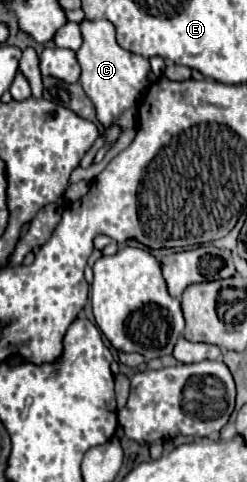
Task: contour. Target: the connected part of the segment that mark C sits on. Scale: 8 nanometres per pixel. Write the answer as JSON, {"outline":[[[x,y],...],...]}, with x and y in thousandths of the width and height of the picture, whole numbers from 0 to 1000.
{"outline":[[[336,39],[320,56],[336,73],[328,98],[304,106],[312,131],[328,139],[320,172],[336,176],[352,201],[377,210],[409,259],[441,263],[490,230],[547,222],[563,218],[563,210],[579,210],[579,193],[603,180],[603,122],[490,102],[466,85],[466,52],[449,52],[449,44],[433,39]]]}

